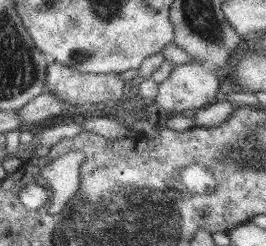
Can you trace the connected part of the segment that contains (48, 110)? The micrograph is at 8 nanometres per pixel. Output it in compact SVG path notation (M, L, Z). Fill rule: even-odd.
M46 89L26 103L27 104L17 109L19 121L21 121L23 125L31 125L43 121L70 109L70 106L65 105L62 100L57 100L52 94L49 94Z

